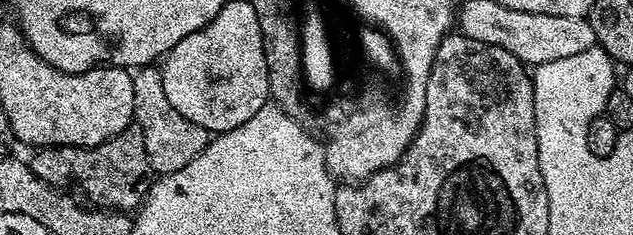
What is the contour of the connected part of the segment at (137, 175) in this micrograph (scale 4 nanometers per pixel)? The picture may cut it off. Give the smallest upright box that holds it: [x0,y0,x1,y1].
[30,122,154,210]

